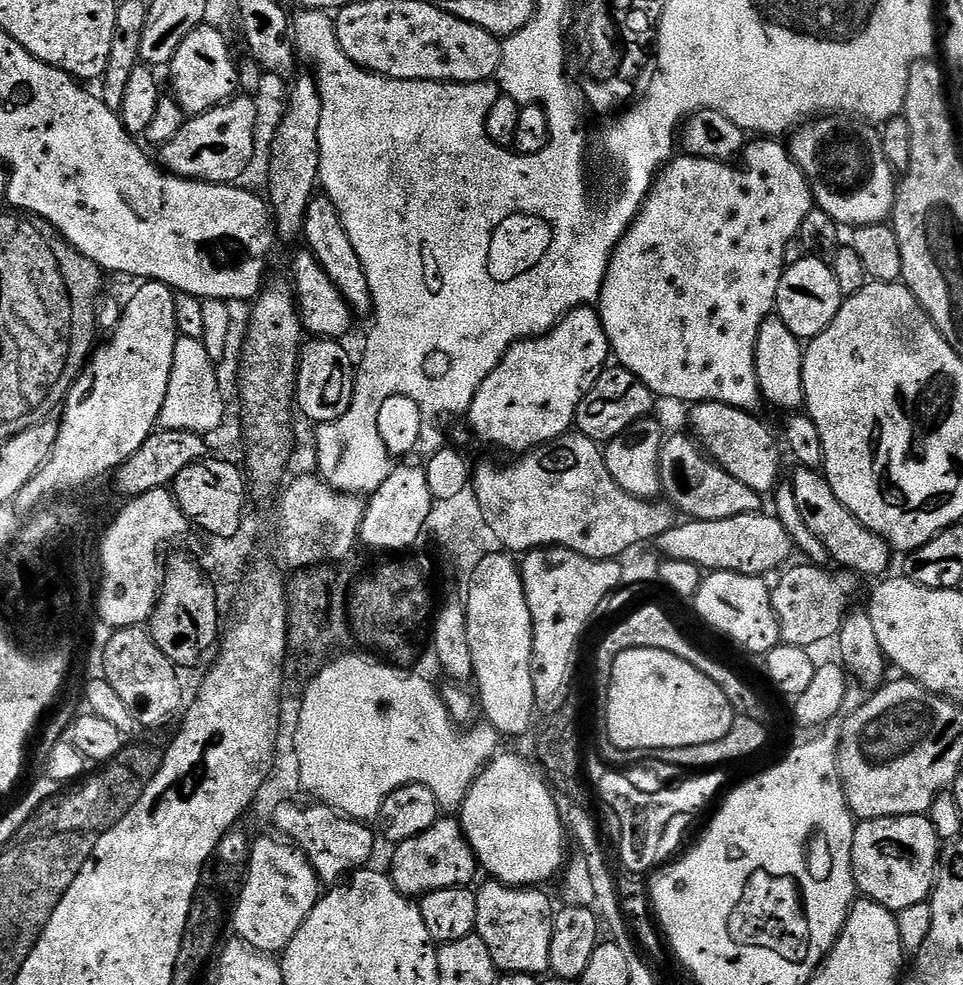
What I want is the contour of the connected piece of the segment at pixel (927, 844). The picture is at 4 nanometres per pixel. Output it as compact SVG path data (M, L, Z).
M927 815L891 816L881 820L862 820L856 825L852 847L852 877L861 897L878 902L893 914L917 906L932 895L936 879L936 866L942 851L942 841L936 836L934 826Z

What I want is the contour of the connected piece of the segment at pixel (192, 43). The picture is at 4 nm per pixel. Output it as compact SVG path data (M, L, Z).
M205 22L197 26L190 34L186 34L186 42L178 46L174 54L170 71L172 71L171 95L180 104L189 117L201 116L203 112L209 112L211 108L217 108L220 104L226 104L233 96L237 95L236 88L236 64L232 61L232 52L228 49L228 40L216 28L211 28L211 23Z

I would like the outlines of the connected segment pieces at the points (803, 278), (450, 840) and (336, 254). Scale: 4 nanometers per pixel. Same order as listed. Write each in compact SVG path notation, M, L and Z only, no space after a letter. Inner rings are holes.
M816 254L805 255L804 259L785 267L782 278L778 282L775 315L790 326L790 334L794 334L802 342L813 340L838 314L842 297L838 290L838 278L834 278L832 265L827 259Z
M441 818L430 830L410 838L406 842L395 845L392 856L390 875L394 886L409 898L419 898L425 892L442 890L443 888L462 888L471 885L478 873L476 855L460 829L459 819Z
M323 194L313 195L306 210L304 219L304 231L302 240L305 240L307 251L322 266L326 278L334 284L342 294L342 298L352 310L353 317L371 317L374 309L372 307L372 295L370 294L370 282L366 282L366 274L362 270L362 262L358 262L358 253L350 242L350 234L346 234L346 226L342 226L342 218L330 202L330 198Z

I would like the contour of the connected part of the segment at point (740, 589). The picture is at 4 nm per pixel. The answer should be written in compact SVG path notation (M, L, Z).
M708 572L703 577L700 589L694 597L696 612L713 628L716 632L721 632L724 636L729 636L740 648L745 648L748 652L753 652L757 658L767 656L770 650L774 650L782 643L780 638L780 627L778 618L774 614L772 605L772 589L767 579L758 576L747 576L737 572Z

